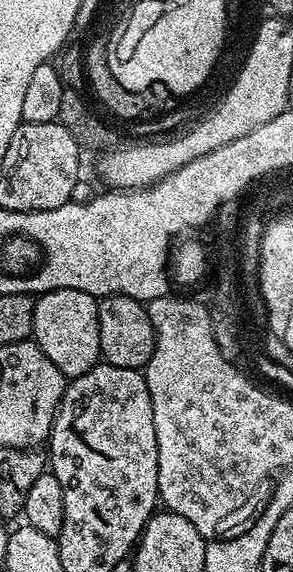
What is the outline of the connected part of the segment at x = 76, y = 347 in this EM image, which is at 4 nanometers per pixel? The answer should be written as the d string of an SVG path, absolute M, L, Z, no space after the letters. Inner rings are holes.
M73 288L50 290L35 298L33 312L33 340L57 364L64 379L70 380L99 365L101 332L99 331L99 298L89 292Z

